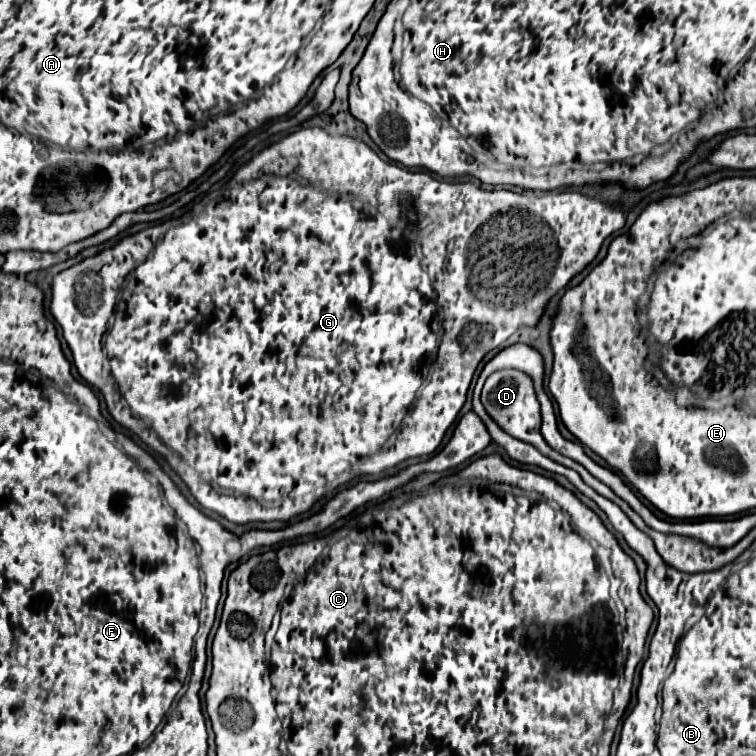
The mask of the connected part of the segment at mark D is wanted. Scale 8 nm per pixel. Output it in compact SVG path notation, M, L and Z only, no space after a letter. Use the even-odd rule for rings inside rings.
M514 370L494 372L494 374L486 380L486 384L484 384L484 388L482 388L482 404L484 404L486 412L490 414L490 418L492 418L506 434L510 434L510 436L514 436L514 438L518 438L518 440L522 440L522 442L528 442L528 444L536 446L544 456L552 458L554 462L560 462L562 466L568 466L568 468L576 470L576 472L582 476L582 480L584 480L590 488L594 488L598 494L604 494L604 490L610 490L606 484L602 484L602 482L596 480L594 476L586 476L586 468L582 468L578 462L574 462L574 460L570 460L570 458L566 458L566 456L554 452L554 450L546 444L546 440L544 440L542 434L540 434L540 404L538 404L536 394L534 394L532 380L530 380L524 372L514 372Z

